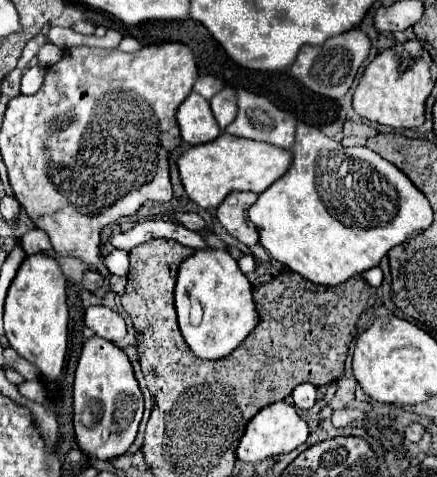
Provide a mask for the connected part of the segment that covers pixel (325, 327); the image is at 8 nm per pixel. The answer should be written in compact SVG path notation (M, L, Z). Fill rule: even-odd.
M153 238L129 252L131 270L127 276L125 292L121 296L121 304L131 316L137 330L139 362L153 400L159 400L159 404L185 404L189 400L255 400L255 408L259 408L259 400L285 400L293 392L293 388L303 382L323 386L337 382L343 376L349 344L357 336L357 320L375 302L375 288L369 286L361 274L337 286L321 286L305 280L295 272L285 272L271 282L255 286L253 300L255 310L259 312L259 326L255 326L247 340L243 340L243 344L239 344L239 348L235 348L229 356L223 356L219 360L201 360L185 344L177 326L177 314L173 306L177 268L181 260L191 254L193 248L165 238Z

